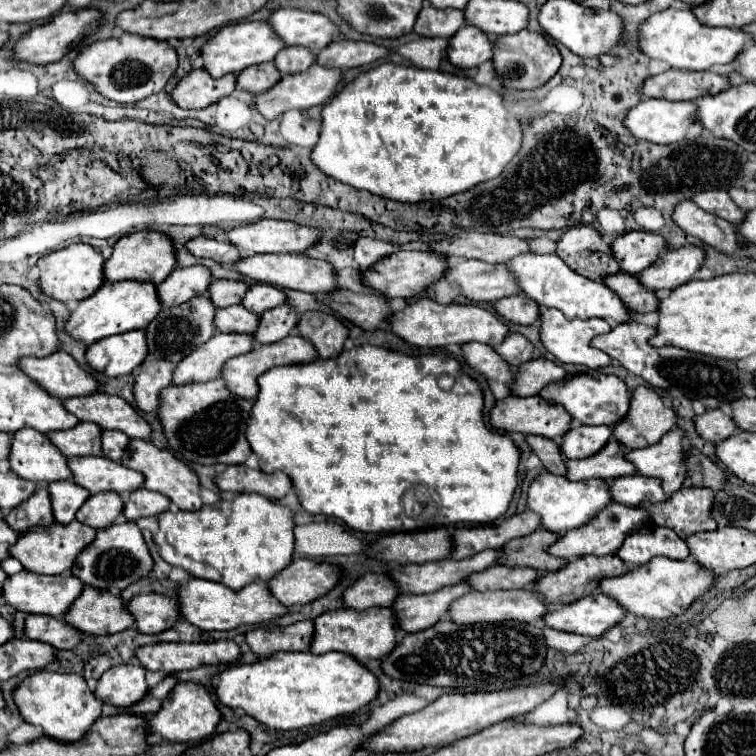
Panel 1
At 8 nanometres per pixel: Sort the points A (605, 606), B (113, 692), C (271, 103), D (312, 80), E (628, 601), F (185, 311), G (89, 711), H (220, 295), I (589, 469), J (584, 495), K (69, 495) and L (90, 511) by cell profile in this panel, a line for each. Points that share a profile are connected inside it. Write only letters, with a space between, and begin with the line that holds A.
A
B
C D
E
F
G
H
I
J
K
L

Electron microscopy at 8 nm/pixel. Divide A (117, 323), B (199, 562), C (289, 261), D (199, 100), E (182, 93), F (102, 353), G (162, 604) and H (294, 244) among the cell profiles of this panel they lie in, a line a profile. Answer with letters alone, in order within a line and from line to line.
A
B
C
D E
F
G
H

